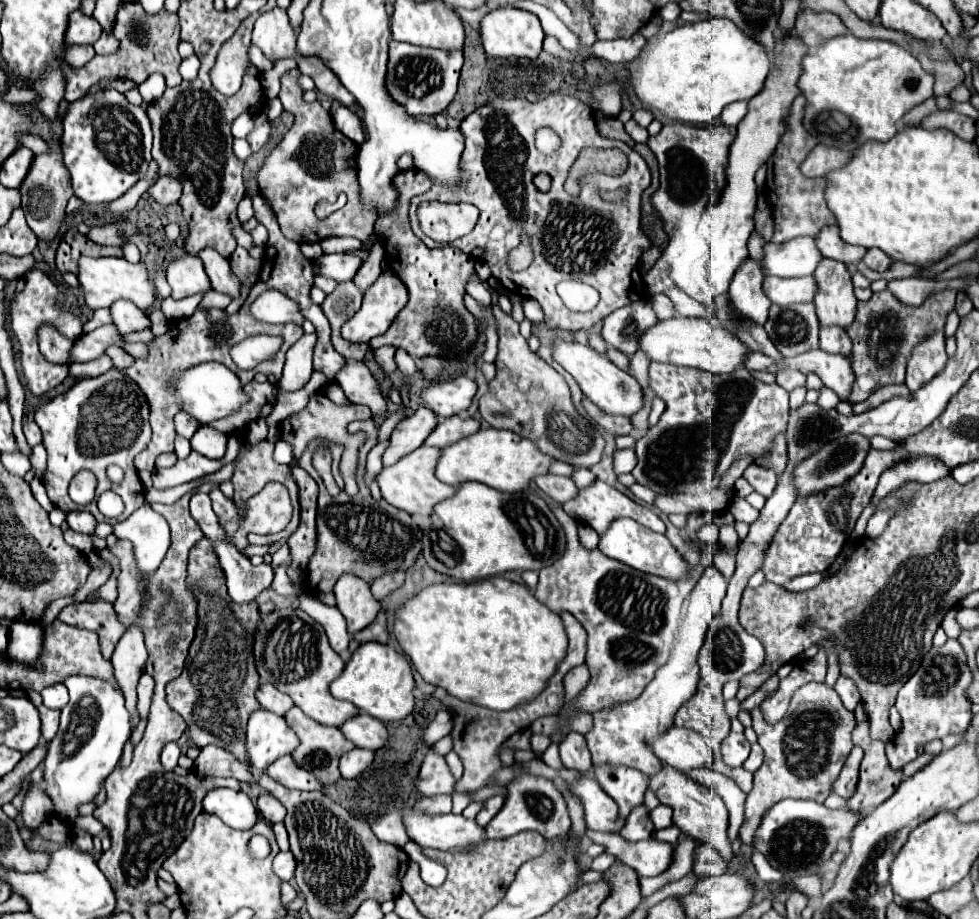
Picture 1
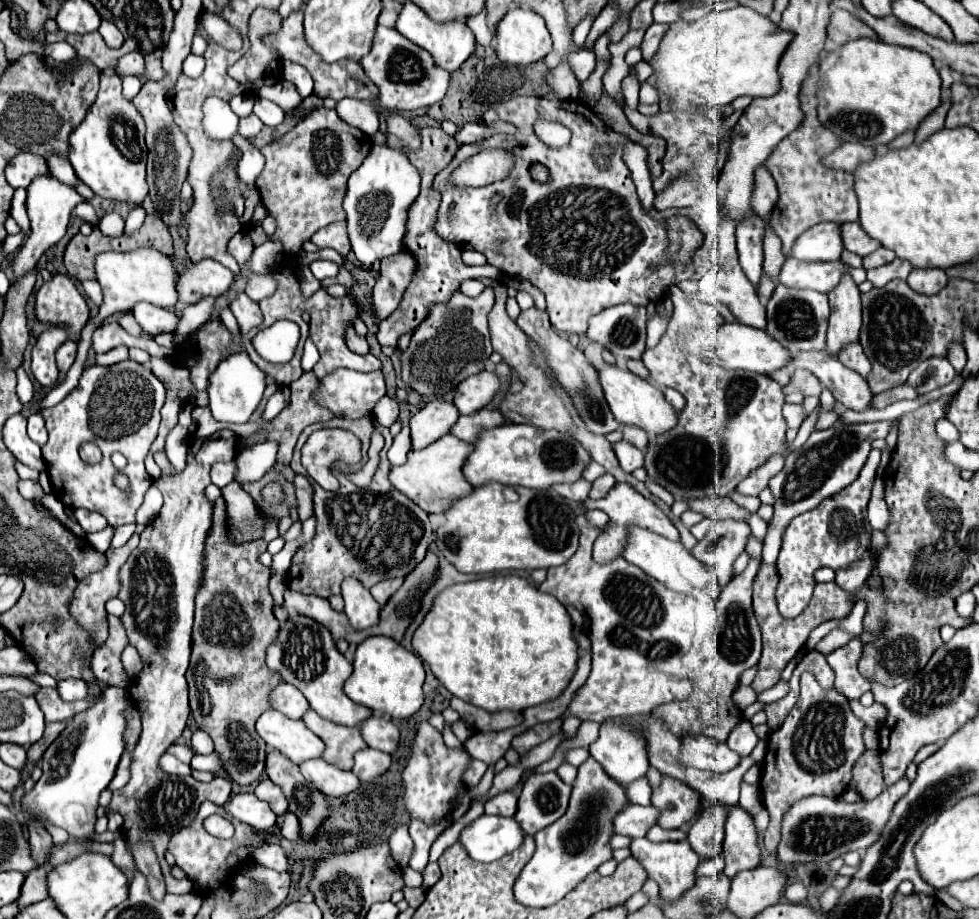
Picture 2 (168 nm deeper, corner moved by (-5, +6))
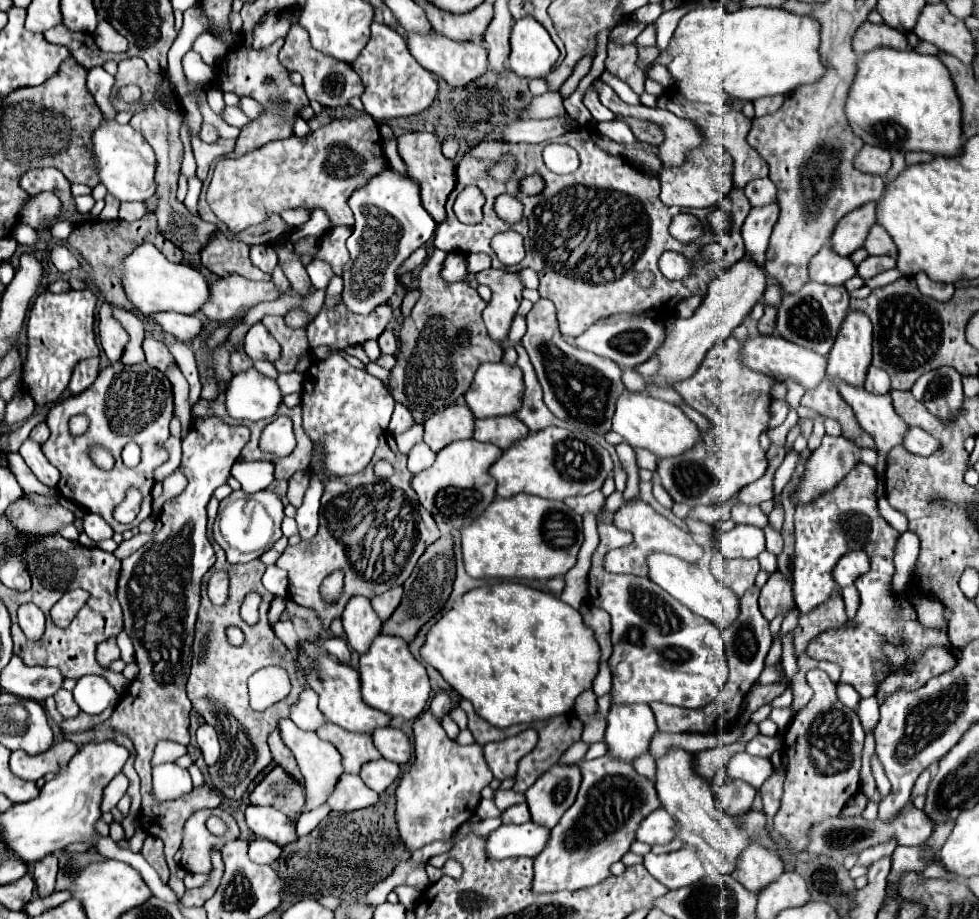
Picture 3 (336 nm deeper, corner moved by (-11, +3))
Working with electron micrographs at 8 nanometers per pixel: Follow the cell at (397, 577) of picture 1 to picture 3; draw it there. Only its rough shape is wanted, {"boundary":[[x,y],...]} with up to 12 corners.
{"boundary":[[403,587],[373,597],[375,613],[383,621],[397,609]]}

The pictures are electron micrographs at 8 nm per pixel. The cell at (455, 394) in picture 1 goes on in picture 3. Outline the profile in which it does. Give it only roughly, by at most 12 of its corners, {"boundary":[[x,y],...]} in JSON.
{"boundary":[[483,363],[465,393],[475,417],[515,413],[517,365]]}

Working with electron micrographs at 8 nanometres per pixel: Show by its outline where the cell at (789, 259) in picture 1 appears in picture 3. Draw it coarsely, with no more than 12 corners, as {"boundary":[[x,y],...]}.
{"boundary":[[875,203],[837,223],[827,245],[849,257],[875,223]]}

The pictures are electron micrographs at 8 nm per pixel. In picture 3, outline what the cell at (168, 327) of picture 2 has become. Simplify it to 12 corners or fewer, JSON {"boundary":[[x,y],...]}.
{"boundary":[[153,313],[151,319],[179,341],[201,333],[201,321],[181,313]]}

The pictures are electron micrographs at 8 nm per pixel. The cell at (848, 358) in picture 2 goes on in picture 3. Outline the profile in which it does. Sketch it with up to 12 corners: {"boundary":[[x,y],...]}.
{"boundary":[[873,365],[865,375],[865,389],[889,393],[889,375]]}

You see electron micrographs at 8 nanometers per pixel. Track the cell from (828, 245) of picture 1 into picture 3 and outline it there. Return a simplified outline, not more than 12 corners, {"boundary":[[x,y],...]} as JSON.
{"boundary":[[877,223],[863,247],[869,255],[897,257],[893,239]]}

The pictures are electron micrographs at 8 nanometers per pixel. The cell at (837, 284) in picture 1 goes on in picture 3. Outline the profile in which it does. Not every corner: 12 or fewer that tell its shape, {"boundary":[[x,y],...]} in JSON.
{"boundary":[[849,309],[827,357],[827,373],[863,385],[871,323]]}

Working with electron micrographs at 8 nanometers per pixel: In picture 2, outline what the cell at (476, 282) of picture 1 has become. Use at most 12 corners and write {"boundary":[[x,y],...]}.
{"boundary":[[491,286],[433,304],[403,384],[443,398],[485,370]]}

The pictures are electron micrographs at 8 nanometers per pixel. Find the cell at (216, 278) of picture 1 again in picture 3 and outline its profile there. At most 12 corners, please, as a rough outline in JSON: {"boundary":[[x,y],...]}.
{"boundary":[[257,321],[245,337],[251,359],[275,361],[279,343]]}

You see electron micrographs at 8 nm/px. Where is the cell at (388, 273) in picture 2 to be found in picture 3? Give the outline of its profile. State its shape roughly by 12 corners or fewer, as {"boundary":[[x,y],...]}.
{"boundary":[[419,247],[417,251],[401,263],[401,275],[413,271],[425,261],[427,249]]}

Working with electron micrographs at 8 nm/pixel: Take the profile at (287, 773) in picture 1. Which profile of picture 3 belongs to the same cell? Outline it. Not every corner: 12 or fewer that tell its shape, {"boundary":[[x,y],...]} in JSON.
{"boundary":[[343,773],[327,805],[355,811],[377,803],[359,775]]}

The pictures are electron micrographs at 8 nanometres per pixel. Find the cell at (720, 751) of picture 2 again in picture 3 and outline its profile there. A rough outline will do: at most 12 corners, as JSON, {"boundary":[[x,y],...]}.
{"boundary":[[745,751],[733,753],[729,777],[755,789],[773,773],[769,759]]}

